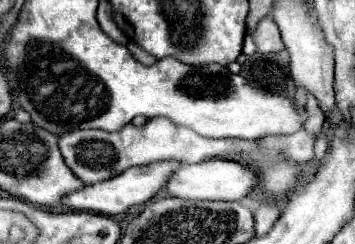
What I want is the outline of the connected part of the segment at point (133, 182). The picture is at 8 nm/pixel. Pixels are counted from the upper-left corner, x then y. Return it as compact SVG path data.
M154 162L148 166L132 166L120 174L116 174L114 178L90 184L80 188L80 192L70 192L64 200L60 200L60 206L70 208L70 210L86 210L86 212L98 212L98 214L122 214L126 212L130 206L134 204L144 204L150 198L154 198L160 188L166 184L168 176L172 174L172 170L178 166L178 162Z

